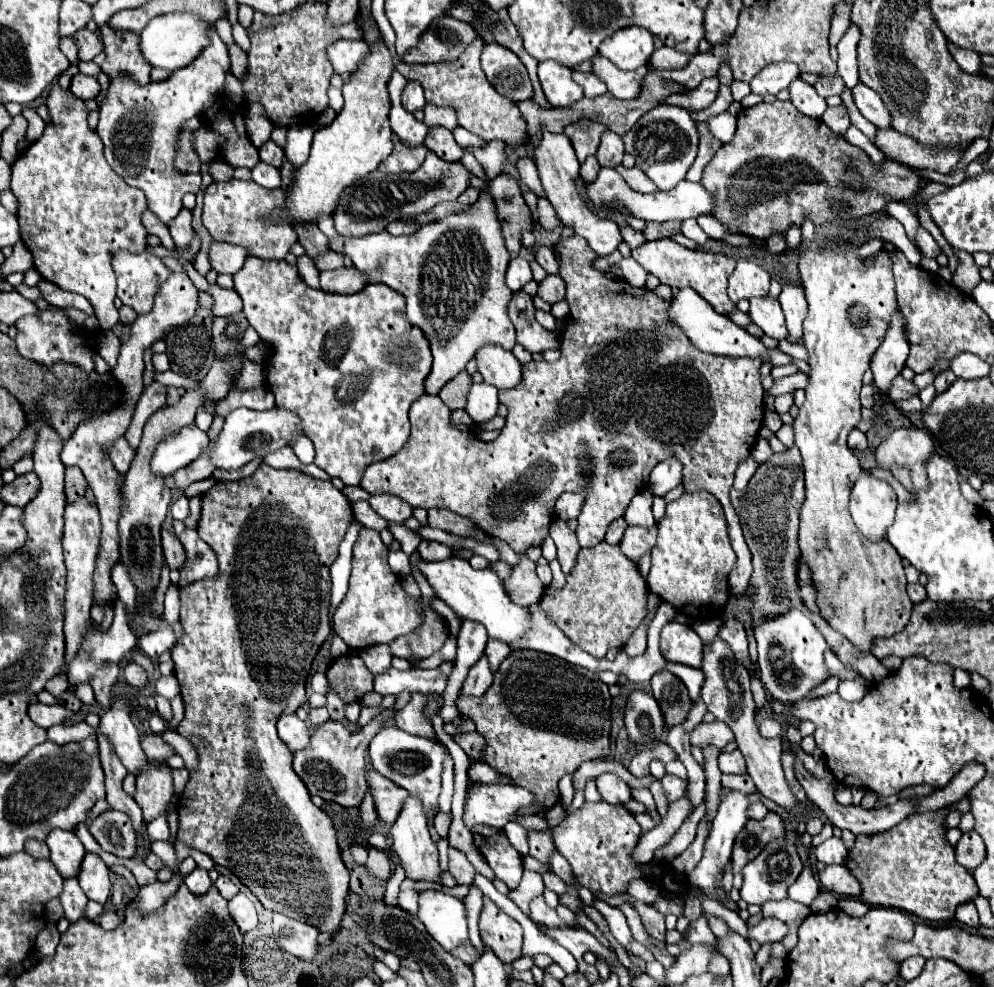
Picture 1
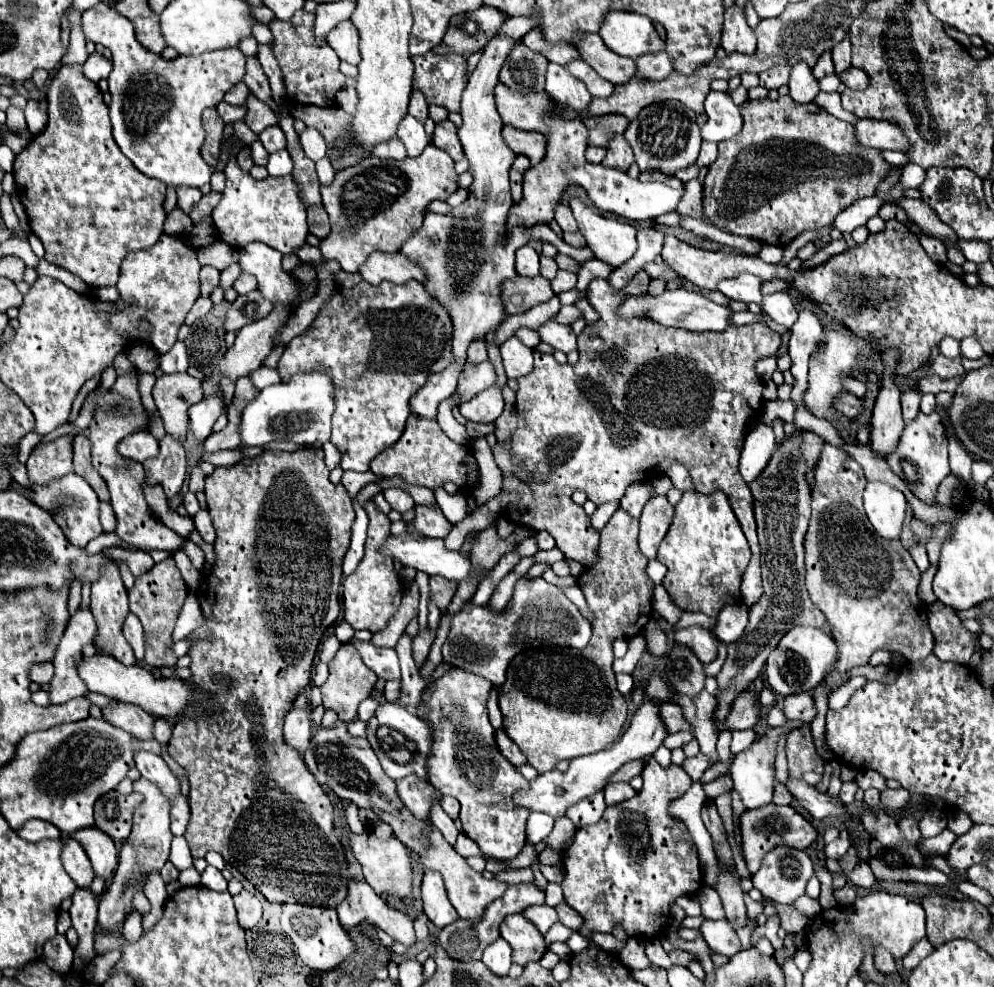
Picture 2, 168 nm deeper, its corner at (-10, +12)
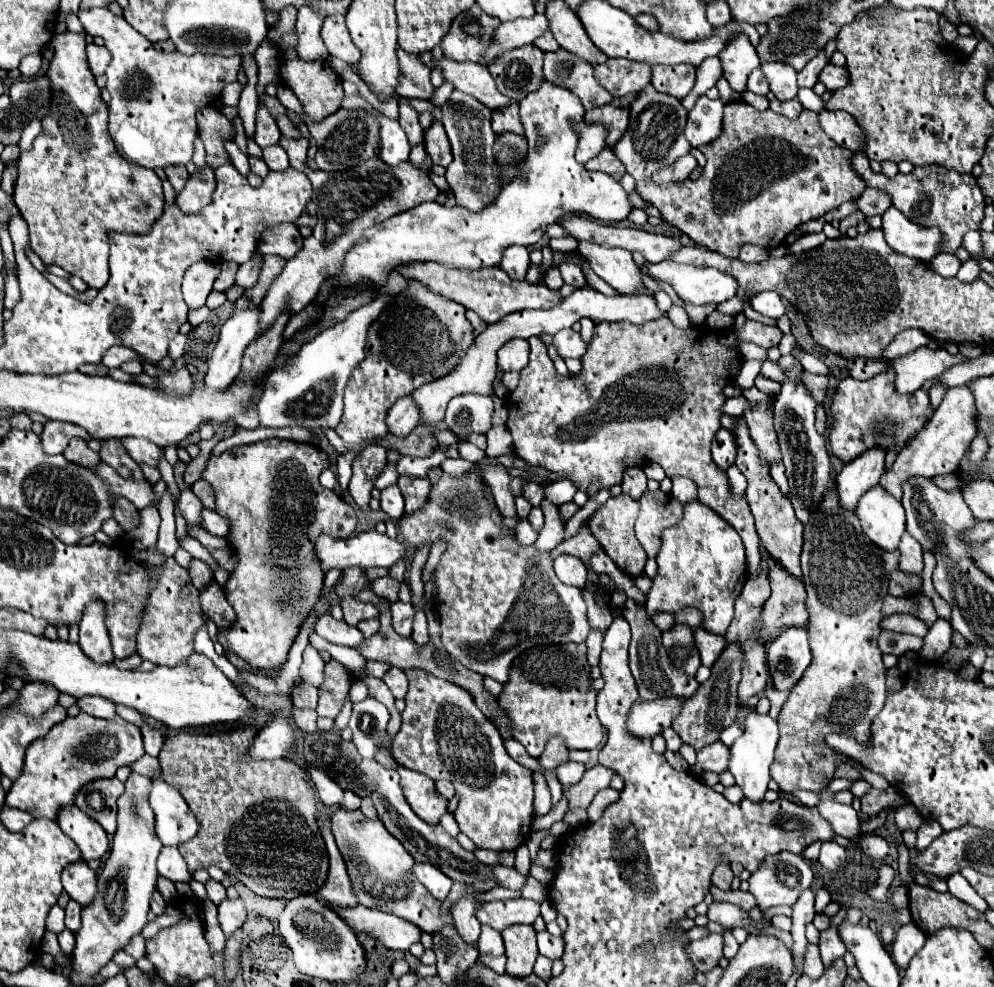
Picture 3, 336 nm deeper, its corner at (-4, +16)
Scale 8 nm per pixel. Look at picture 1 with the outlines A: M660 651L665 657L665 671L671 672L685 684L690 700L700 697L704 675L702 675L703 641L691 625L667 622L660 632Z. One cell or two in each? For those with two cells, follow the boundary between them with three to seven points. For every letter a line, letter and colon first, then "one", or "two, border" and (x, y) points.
A: two, border (666, 661), (676, 661), (700, 669)

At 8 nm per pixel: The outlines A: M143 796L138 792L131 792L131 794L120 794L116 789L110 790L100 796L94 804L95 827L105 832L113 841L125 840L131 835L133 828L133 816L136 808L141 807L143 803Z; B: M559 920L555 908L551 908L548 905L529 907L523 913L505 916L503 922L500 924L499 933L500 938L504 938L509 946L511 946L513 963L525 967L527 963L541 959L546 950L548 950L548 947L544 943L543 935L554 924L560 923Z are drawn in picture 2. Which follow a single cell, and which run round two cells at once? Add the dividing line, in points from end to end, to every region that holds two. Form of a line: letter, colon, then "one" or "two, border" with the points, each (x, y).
A: one
B: two, border (521, 913), (532, 923), (543, 934)

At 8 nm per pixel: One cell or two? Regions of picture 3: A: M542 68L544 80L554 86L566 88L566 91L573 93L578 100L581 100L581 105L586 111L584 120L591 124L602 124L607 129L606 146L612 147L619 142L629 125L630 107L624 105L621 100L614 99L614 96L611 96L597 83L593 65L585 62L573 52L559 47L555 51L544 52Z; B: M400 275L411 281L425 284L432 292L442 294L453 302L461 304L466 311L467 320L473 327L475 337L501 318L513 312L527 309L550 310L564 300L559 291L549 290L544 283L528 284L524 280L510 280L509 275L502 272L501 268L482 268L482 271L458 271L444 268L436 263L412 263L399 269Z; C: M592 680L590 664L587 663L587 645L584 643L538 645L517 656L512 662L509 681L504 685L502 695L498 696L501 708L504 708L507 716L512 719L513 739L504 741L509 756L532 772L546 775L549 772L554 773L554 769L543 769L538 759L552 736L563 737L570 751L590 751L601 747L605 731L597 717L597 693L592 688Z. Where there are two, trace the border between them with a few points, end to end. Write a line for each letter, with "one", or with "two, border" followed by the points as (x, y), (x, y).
A: two, border (614, 99), (600, 105), (586, 111)
B: two, border (465, 310), (468, 308), (474, 311), (487, 325)
C: two, border (513, 739), (516, 739), (530, 755), (537, 759)

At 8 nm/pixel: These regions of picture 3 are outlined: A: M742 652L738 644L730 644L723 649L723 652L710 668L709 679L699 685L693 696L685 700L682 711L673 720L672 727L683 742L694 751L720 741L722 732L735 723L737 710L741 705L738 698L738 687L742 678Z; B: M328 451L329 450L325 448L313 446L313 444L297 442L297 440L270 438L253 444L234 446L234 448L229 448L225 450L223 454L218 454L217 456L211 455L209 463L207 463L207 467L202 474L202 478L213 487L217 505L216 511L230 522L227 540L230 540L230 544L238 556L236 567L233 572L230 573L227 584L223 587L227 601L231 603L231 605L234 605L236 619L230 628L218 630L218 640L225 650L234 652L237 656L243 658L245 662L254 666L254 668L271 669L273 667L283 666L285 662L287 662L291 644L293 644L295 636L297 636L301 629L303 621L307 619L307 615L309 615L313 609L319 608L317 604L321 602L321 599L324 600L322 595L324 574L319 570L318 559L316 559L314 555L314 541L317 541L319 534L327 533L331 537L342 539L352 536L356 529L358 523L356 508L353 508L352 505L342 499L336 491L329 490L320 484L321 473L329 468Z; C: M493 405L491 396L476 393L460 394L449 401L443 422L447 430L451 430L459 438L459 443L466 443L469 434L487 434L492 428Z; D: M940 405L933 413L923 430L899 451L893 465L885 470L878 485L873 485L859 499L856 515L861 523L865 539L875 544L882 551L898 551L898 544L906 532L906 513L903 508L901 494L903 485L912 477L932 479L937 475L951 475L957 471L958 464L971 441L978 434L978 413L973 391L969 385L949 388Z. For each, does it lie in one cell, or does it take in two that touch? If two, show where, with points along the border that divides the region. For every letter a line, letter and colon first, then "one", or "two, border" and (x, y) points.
A: one
B: one
C: one
D: two, border (877, 485), (882, 486), (898, 500)

